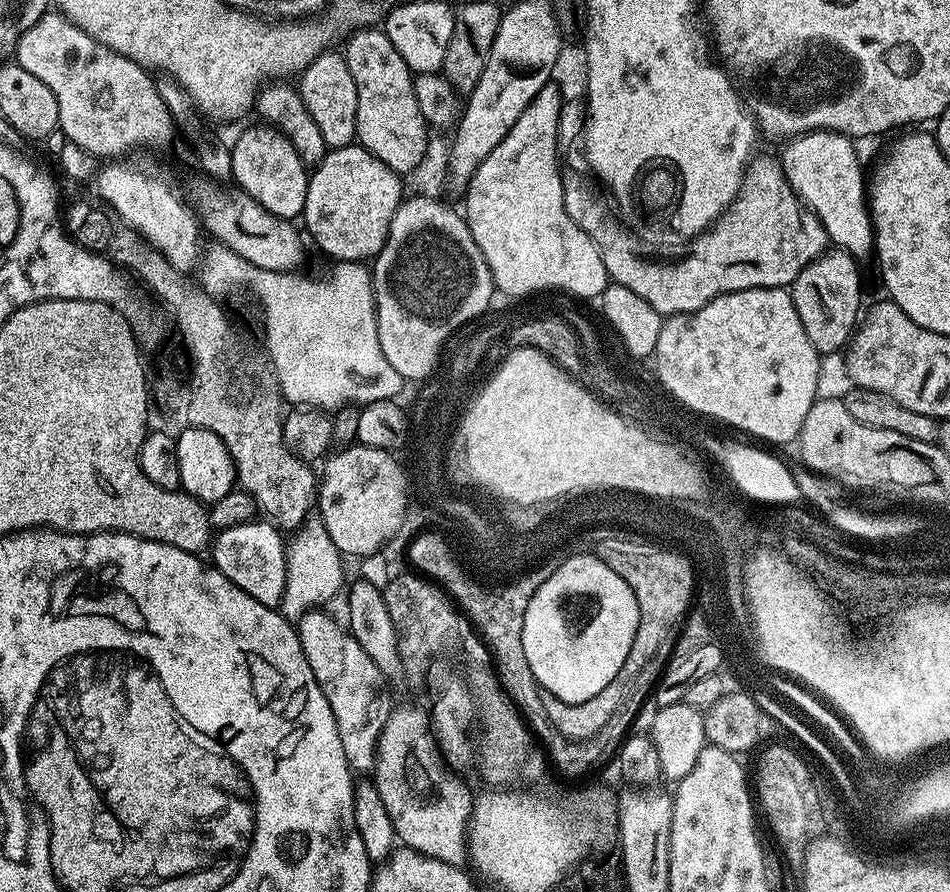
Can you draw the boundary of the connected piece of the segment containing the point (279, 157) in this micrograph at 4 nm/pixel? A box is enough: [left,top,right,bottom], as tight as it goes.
[231,126,310,221]

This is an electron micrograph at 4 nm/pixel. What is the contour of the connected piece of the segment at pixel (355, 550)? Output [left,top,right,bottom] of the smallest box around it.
[318,443,405,558]

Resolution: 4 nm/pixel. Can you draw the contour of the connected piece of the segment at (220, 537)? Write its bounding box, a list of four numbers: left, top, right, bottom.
[211,518,287,609]

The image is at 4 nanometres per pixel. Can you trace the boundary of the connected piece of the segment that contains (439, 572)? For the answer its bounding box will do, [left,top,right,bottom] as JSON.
[408,530,552,737]

